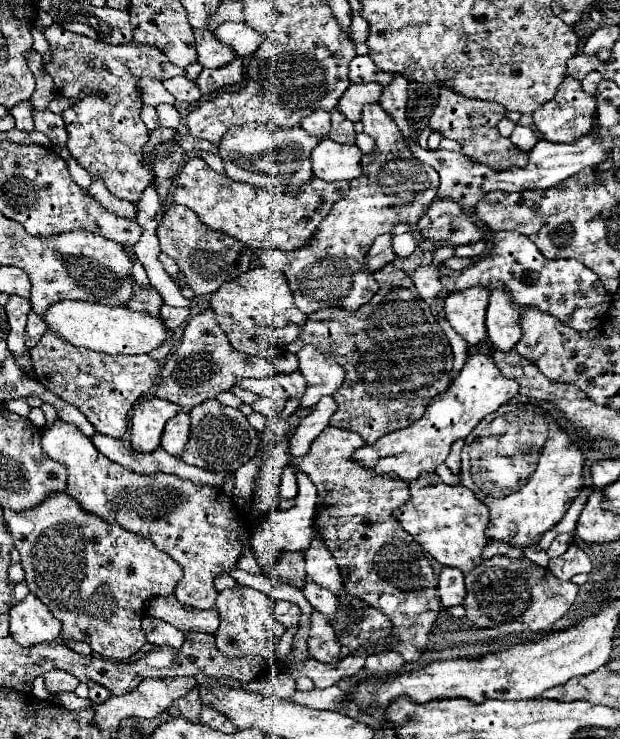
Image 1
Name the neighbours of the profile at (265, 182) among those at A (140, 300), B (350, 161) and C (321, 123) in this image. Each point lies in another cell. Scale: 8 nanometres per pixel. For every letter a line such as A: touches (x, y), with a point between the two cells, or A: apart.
A: apart
B: touches (310, 159)
C: touches (309, 133)

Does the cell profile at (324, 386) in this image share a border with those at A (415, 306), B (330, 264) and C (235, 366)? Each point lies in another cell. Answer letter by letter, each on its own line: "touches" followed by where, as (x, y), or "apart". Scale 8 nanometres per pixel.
A: touches (327, 359)
B: apart
C: apart

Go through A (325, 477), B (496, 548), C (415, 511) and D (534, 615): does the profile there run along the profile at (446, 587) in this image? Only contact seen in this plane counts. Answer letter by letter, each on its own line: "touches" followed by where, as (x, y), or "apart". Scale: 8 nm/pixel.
A: touches (438, 593)
B: apart
C: touches (455, 567)
D: touches (465, 589)

